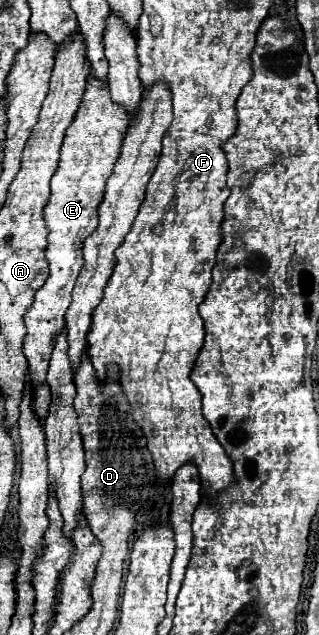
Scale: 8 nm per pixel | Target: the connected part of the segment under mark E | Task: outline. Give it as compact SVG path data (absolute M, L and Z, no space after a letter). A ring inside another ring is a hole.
M88 76L80 108L74 114L74 120L68 126L66 136L64 136L58 170L56 170L56 174L52 176L52 182L50 182L52 184L52 196L50 196L50 202L48 202L48 206L44 210L44 220L46 220L46 228L48 228L46 260L50 264L50 276L48 276L46 284L36 292L34 304L30 306L30 310L24 316L26 328L28 328L28 334L24 338L24 356L28 358L28 364L30 364L30 376L32 376L32 384L34 384L34 410L38 414L40 422L46 420L48 402L50 402L50 390L48 390L48 384L46 384L48 360L50 360L56 336L60 334L60 330L64 326L64 314L66 314L66 310L68 310L68 306L72 302L74 282L76 282L76 278L78 278L78 274L82 270L82 244L98 226L98 206L100 206L102 196L104 196L106 180L112 174L112 166L116 164L116 158L120 154L120 146L122 146L124 134L128 130L128 122L130 122L130 118L128 118L124 106L112 102L110 90L108 90L108 82L100 82L98 78Z

